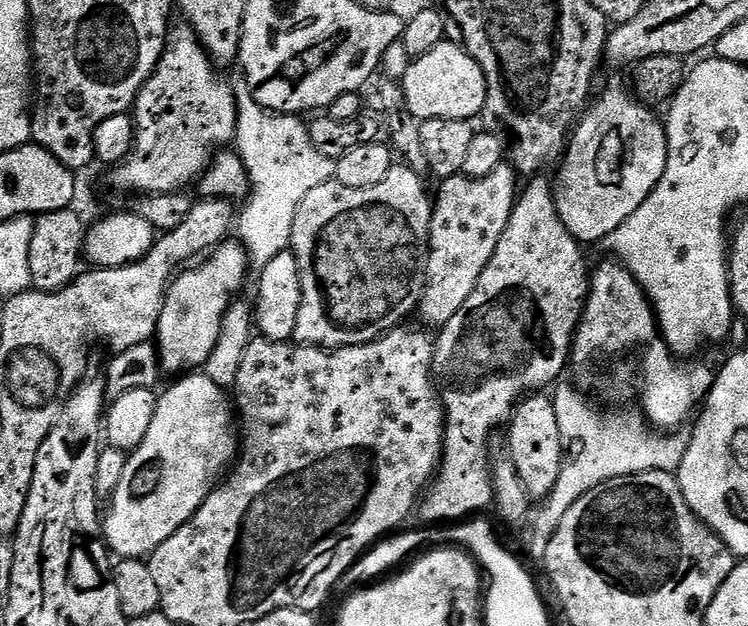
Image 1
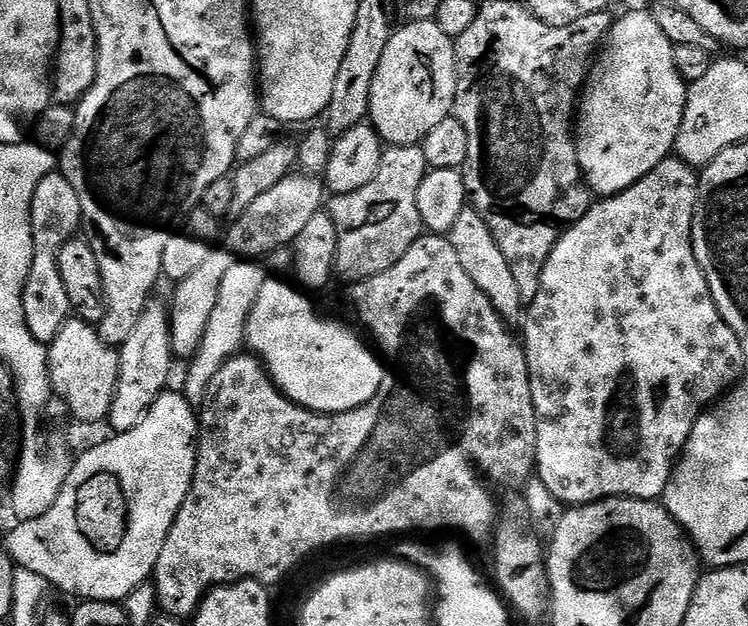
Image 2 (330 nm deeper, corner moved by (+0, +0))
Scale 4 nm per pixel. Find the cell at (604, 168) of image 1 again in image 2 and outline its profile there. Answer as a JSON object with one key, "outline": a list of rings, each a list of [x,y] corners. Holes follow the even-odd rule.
{"outline":[[[651,11],[628,12],[621,20],[619,17],[613,23],[602,47],[599,49],[598,55],[595,57],[594,63],[591,65],[588,78],[584,82],[578,101],[578,115],[574,120],[576,153],[578,154],[580,169],[584,172],[584,181],[587,182],[589,188],[592,189],[597,197],[617,196],[622,190],[634,186],[634,182],[646,178],[646,174],[650,174],[663,160],[667,160],[673,155],[676,139],[678,138],[678,130],[682,126],[682,118],[686,110],[688,90],[689,85],[678,74],[678,66],[674,66],[674,50],[672,49],[670,38],[666,38],[666,34],[662,34],[662,30],[658,27],[658,22],[654,22]]]}

